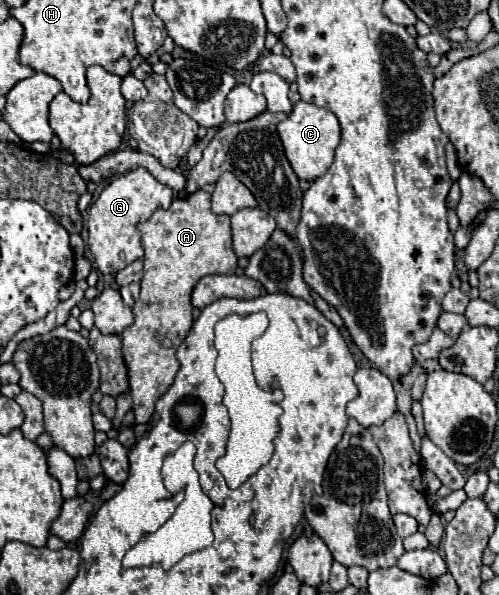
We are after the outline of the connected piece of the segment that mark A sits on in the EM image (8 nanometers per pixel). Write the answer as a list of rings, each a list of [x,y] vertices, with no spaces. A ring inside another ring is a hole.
[[[197,190],[185,198],[175,198],[167,210],[155,210],[155,214],[141,226],[141,232],[145,250],[141,296],[133,306],[135,322],[121,332],[123,358],[129,368],[135,424],[149,422],[155,402],[175,380],[179,370],[175,350],[193,326],[191,292],[195,284],[207,274],[233,274],[237,270],[229,216],[217,216],[211,212],[211,194],[205,190]],[[155,332],[171,338],[173,348],[163,348],[155,340]]]

